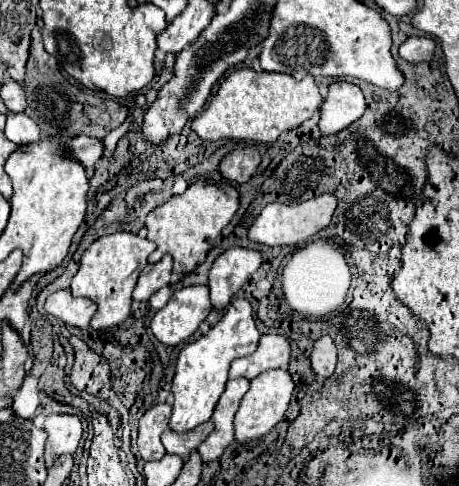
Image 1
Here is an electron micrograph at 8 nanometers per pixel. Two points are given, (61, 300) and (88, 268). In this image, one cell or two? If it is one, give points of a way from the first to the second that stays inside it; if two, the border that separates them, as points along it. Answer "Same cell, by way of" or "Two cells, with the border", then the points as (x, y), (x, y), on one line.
Two cells, with the border (70, 289), (73, 296), (88, 298), (97, 305), (97, 311), (91, 320), (90, 327)

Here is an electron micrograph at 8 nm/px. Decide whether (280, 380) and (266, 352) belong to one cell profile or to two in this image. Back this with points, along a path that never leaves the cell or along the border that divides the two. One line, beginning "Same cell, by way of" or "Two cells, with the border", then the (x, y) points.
Two cells, with the border (250, 381), (253, 380), (253, 378), (259, 376), (259, 374), (274, 369), (288, 371)

